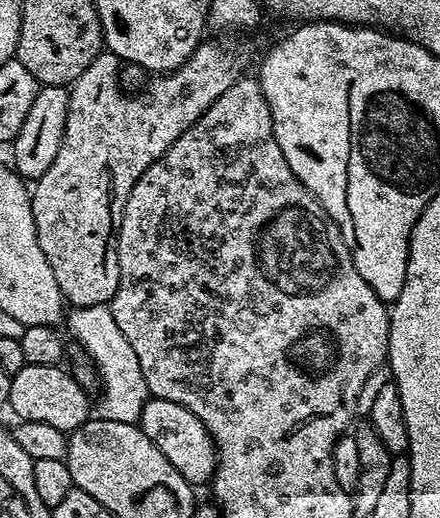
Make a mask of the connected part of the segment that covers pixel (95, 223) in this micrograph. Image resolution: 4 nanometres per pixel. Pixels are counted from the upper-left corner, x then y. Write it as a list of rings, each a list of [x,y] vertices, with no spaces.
[[[229,36],[226,38],[229,39],[226,40],[225,44],[219,46],[209,42],[210,40],[202,40],[195,48],[195,52],[190,56],[189,61],[181,65],[180,70],[171,70],[154,77],[157,79],[138,98],[132,98],[131,95],[124,94],[121,91],[121,82],[117,79],[117,73],[123,69],[123,63],[120,58],[108,52],[101,53],[93,61],[91,68],[87,68],[87,72],[83,72],[83,76],[79,76],[73,82],[69,90],[69,107],[67,108],[67,124],[63,132],[63,144],[59,144],[59,153],[55,155],[51,168],[47,168],[47,172],[43,172],[43,176],[36,179],[35,185],[31,190],[35,232],[39,236],[39,248],[43,248],[43,256],[47,256],[47,264],[51,264],[51,272],[55,272],[55,280],[59,284],[62,296],[65,297],[66,303],[70,307],[104,306],[113,301],[119,284],[117,229],[121,226],[123,208],[127,204],[127,196],[131,196],[131,188],[135,188],[139,176],[143,176],[143,172],[147,168],[151,168],[151,164],[155,164],[155,160],[159,160],[159,156],[163,156],[163,152],[167,152],[167,148],[171,148],[171,144],[175,144],[175,140],[179,140],[179,136],[183,136],[183,132],[187,132],[187,128],[191,128],[191,124],[195,124],[195,120],[199,120],[199,116],[203,116],[203,112],[207,112],[207,108],[211,108],[211,104],[215,104],[215,100],[219,100],[219,96],[223,92],[227,92],[227,88],[231,88],[231,84],[235,84],[237,79],[248,71],[245,69],[249,66],[249,57],[253,54],[252,48],[247,43],[240,42],[237,39],[240,37]]]

